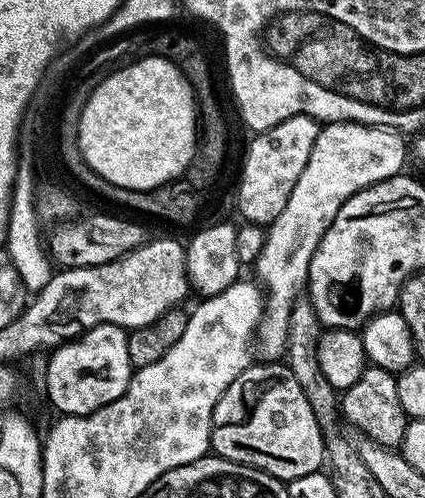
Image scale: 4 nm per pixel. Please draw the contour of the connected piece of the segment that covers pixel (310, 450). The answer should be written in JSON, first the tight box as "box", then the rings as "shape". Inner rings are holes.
{"box":[210,363,327,481],"shape":[[[274,363],[251,365],[224,389],[220,401],[216,401],[216,409],[212,413],[212,429],[210,430],[210,446],[213,454],[239,463],[245,467],[255,467],[257,471],[268,473],[272,477],[289,481],[305,475],[315,474],[318,467],[327,458],[324,430],[318,424],[319,412],[308,401],[302,386],[290,372],[289,366],[277,367]]]}

